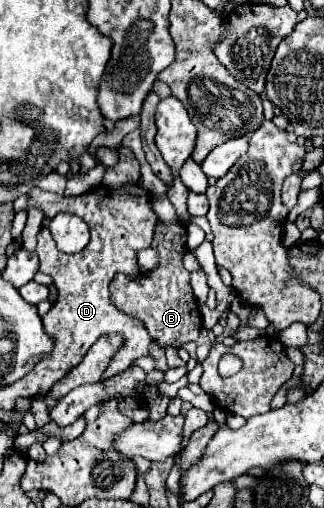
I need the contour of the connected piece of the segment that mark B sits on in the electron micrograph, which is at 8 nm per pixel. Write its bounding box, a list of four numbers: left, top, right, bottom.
[111,221,201,349]

